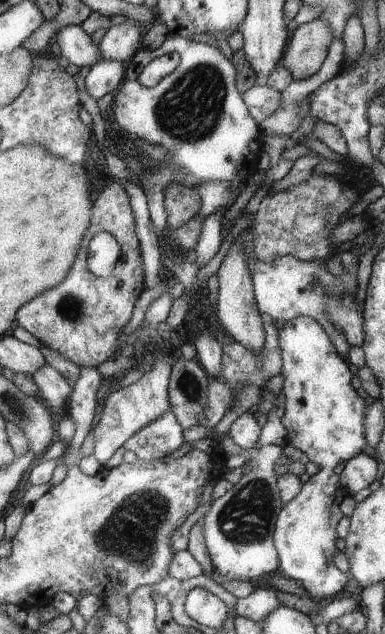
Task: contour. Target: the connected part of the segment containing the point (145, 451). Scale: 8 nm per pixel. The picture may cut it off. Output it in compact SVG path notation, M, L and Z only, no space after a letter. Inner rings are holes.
M170 410L140 428L123 447L144 461L162 461L184 444L183 428Z

